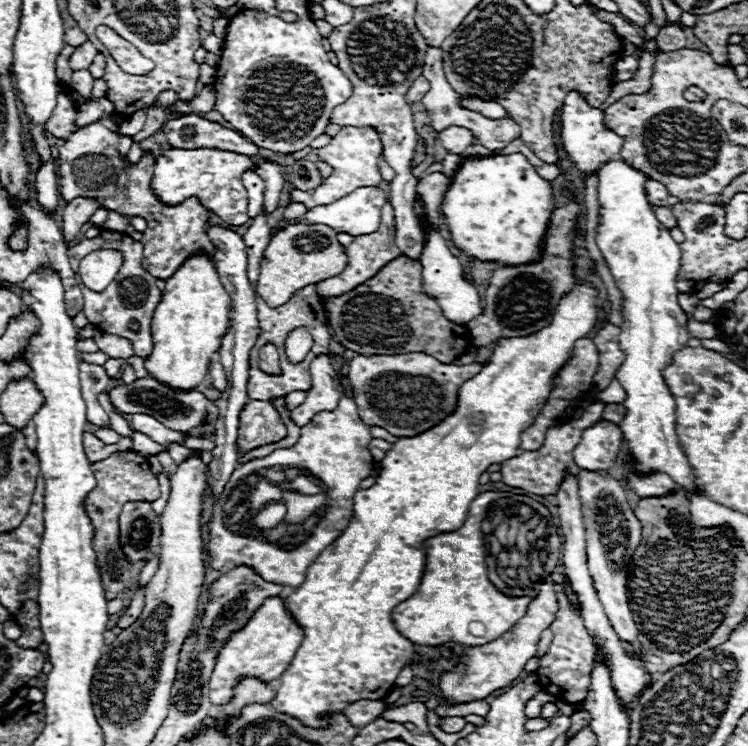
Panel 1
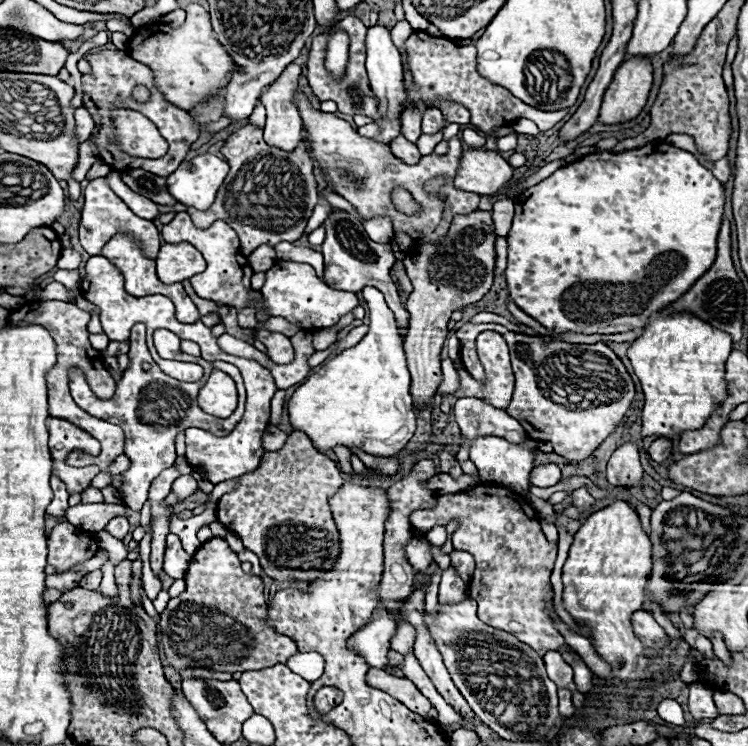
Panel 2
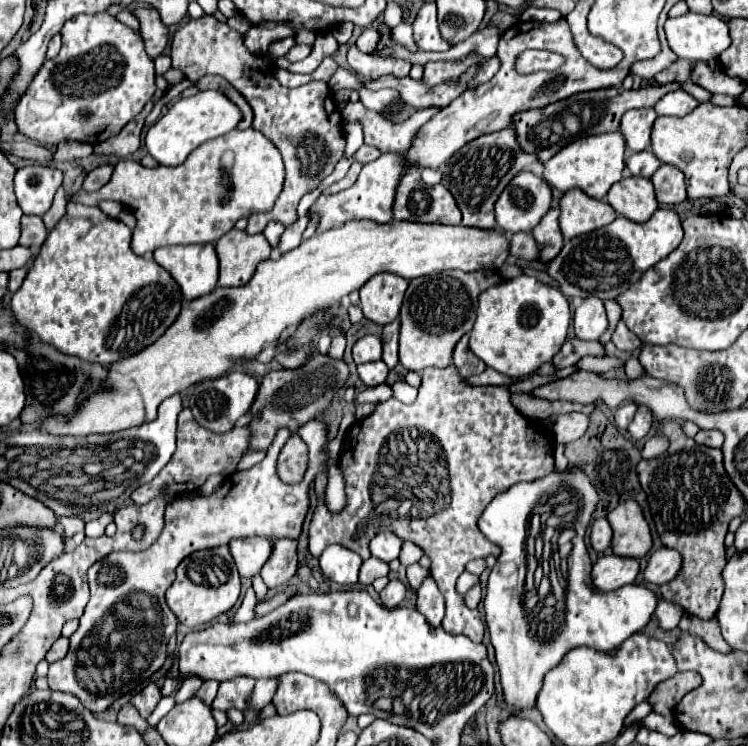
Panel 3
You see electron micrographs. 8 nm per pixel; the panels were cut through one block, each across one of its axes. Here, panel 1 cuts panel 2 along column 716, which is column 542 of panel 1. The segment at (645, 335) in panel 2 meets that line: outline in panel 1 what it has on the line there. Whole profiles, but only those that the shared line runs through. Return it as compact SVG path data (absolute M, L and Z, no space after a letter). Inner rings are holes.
M578 284L562 298L550 326L526 338L498 340L488 364L460 388L454 414L424 434L400 438L382 458L376 484L368 490L358 490L354 496L354 518L350 526L314 560L304 584L284 598L284 606L304 630L304 640L278 680L276 696L270 702L274 710L292 714L304 726L326 728L326 714L342 712L348 704L364 698L384 700L384 694L394 688L400 670L412 662L414 644L396 630L392 610L408 600L420 584L426 562L424 550L420 550L422 542L442 532L454 532L464 524L470 502L480 494L480 474L490 464L500 464L516 454L522 430L534 422L550 396L552 376L568 362L574 342L590 334L594 320L596 290L588 284Z

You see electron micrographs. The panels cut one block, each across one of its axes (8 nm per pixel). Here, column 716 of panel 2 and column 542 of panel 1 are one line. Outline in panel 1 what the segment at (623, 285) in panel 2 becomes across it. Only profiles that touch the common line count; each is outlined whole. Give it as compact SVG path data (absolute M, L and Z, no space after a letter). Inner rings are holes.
M522 154L466 160L456 172L442 200L442 214L456 246L472 258L484 262L494 260L506 266L526 264L540 256L540 240L546 232L546 224L552 210L554 210L554 200L552 200L552 188L548 180L542 180Z

